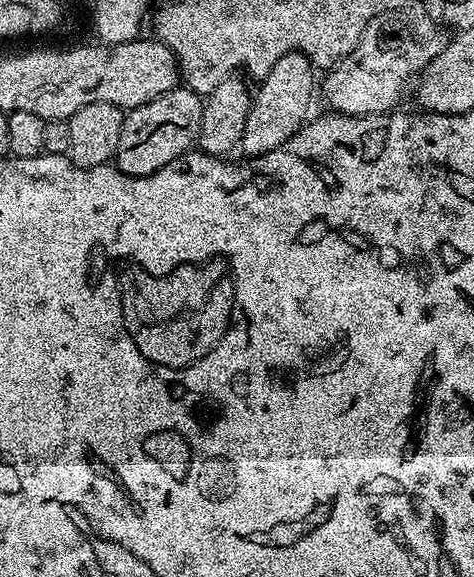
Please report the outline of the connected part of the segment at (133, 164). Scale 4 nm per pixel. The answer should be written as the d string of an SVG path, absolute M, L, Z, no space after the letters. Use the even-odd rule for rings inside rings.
M179 85L144 105L127 110L120 129L120 145L116 156L118 170L125 175L151 175L191 150L202 124L203 102L203 96L185 85Z

